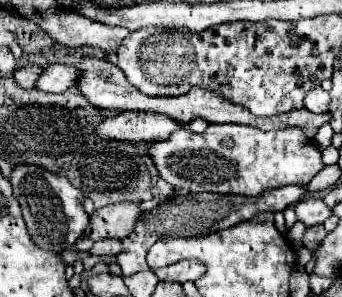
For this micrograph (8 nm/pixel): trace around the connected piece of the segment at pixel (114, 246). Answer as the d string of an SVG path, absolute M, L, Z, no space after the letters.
M102 240L102 242L94 242L94 246L90 248L88 254L94 256L116 256L122 250L122 240Z

